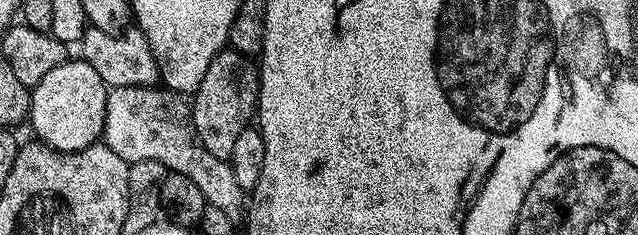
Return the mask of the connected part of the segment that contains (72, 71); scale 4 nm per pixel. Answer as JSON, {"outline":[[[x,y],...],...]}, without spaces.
{"outline":[[[80,57],[66,58],[64,63],[55,65],[43,81],[39,81],[32,88],[29,101],[28,126],[33,126],[33,131],[40,142],[48,147],[54,147],[56,151],[82,151],[93,146],[105,134],[105,114],[107,113],[107,101],[109,100],[110,88],[106,87],[103,77]]]}

